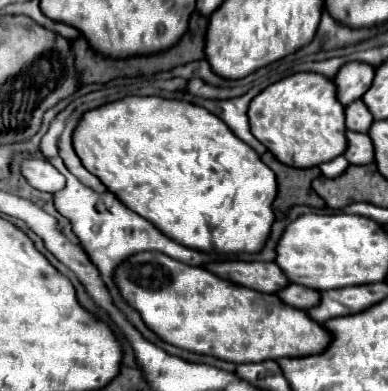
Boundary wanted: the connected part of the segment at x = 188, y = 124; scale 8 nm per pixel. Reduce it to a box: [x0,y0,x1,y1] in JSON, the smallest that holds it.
[73,96,277,252]

